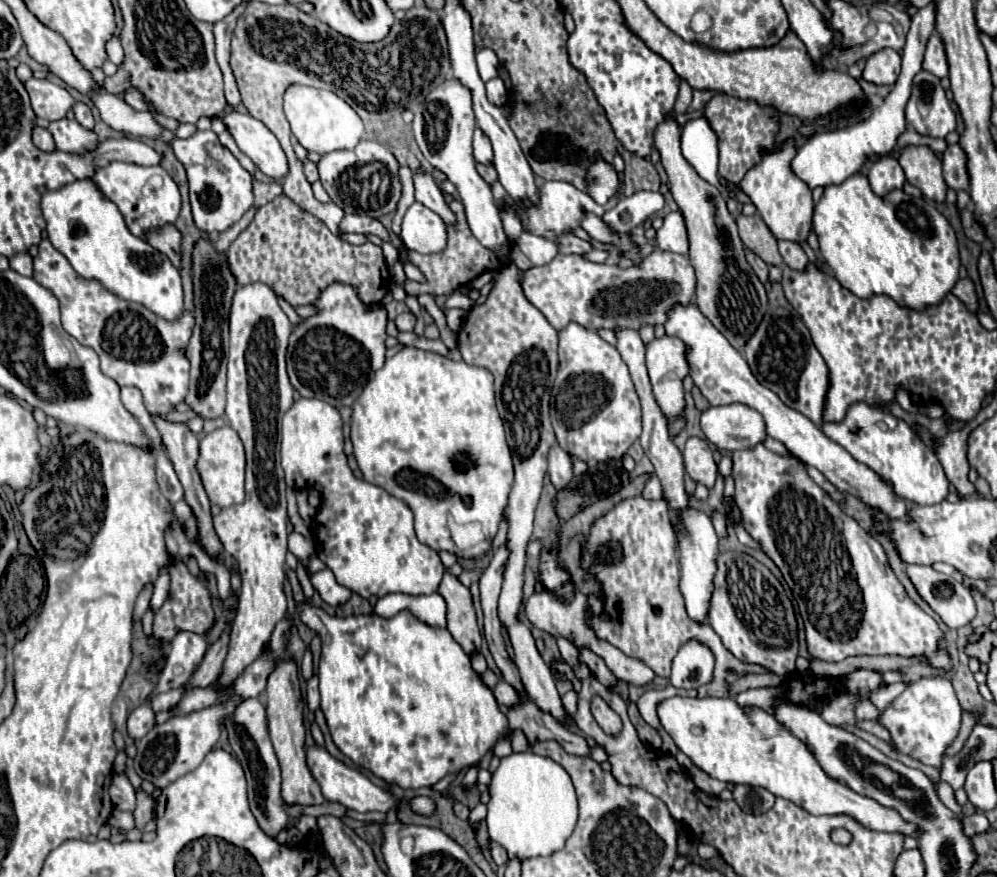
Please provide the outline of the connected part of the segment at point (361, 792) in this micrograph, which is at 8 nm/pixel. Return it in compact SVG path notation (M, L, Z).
M313 746L313 748L307 748L307 764L309 764L309 770L311 774L315 776L315 780L321 784L321 790L323 790L323 796L325 800L329 802L339 802L347 808L353 808L357 812L371 812L371 810L377 810L377 812L389 812L391 808L397 808L401 804L401 800L397 800L389 790L383 790L379 786L375 786L367 776L363 776L361 772L345 766L343 762L335 760L325 748L321 746Z

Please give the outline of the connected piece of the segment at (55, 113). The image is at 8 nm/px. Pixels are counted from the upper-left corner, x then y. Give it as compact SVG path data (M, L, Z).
M29 78L25 88L31 96L33 112L45 120L65 118L67 110L75 104L71 92L65 86L49 82L47 78Z

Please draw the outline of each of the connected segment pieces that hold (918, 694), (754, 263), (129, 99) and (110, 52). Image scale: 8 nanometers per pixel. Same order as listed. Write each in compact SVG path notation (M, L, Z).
M943 676L921 678L913 682L901 696L895 698L895 702L883 712L879 722L891 732L897 752L909 754L911 758L927 766L941 768L945 748L955 740L959 732L961 706L949 678Z
M745 250L745 256L747 256L747 262L749 262L749 266L753 268L753 272L759 276L759 280L761 280L761 282L767 282L769 266L767 266L755 252L751 252L751 250Z
M127 90L127 92L123 92L123 98L125 98L125 102L131 104L135 110L147 110L147 106L145 106L145 102L143 102L143 98L141 98L141 94L139 94L137 90Z
M111 36L109 44L105 44L105 50L107 50L107 56L109 56L109 60L113 64L121 64L123 62L123 48L121 48L117 36Z

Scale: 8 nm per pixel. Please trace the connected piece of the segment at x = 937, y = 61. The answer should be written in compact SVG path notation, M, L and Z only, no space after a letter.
M933 32L929 42L927 42L923 68L927 72L935 74L937 78L945 78L947 76L947 56L945 56L945 46L943 46L943 40L941 40L939 32Z

